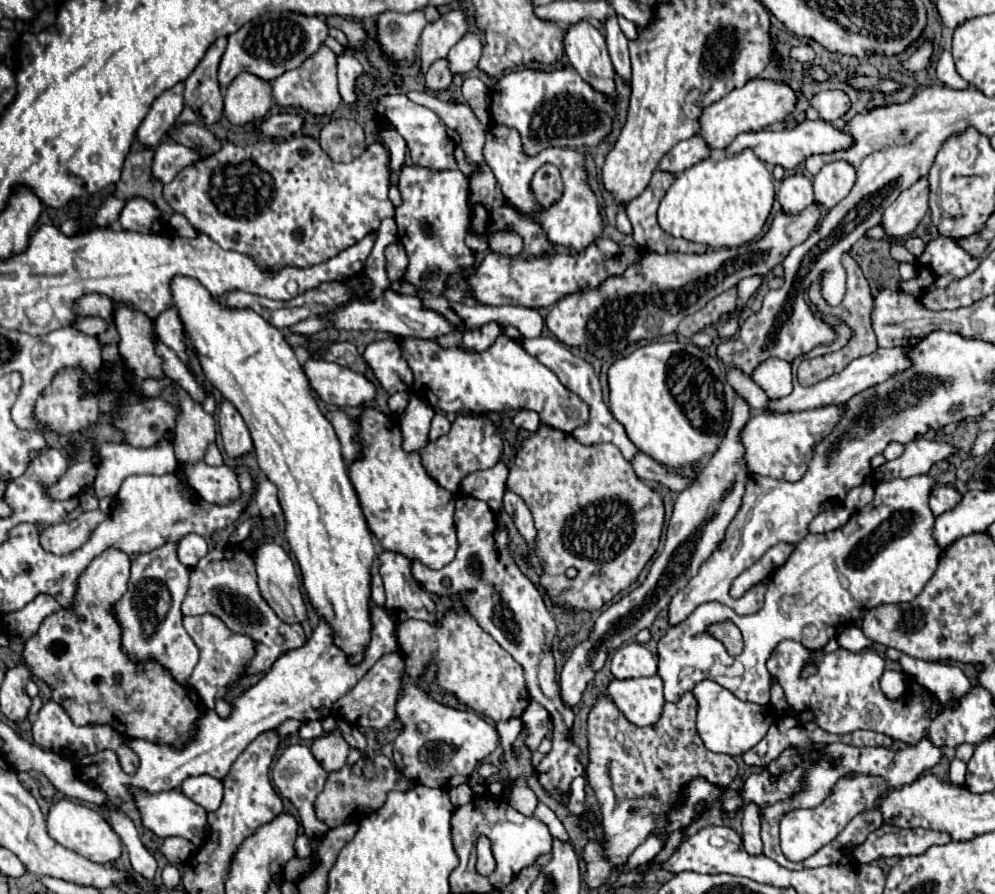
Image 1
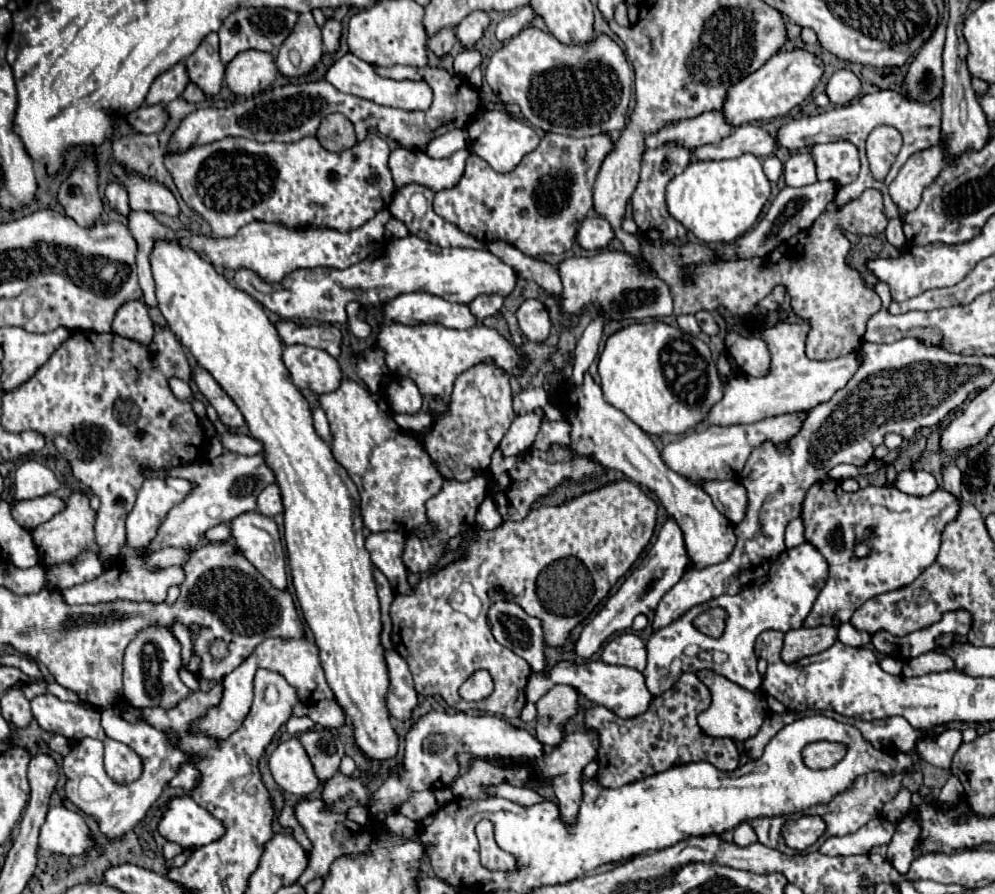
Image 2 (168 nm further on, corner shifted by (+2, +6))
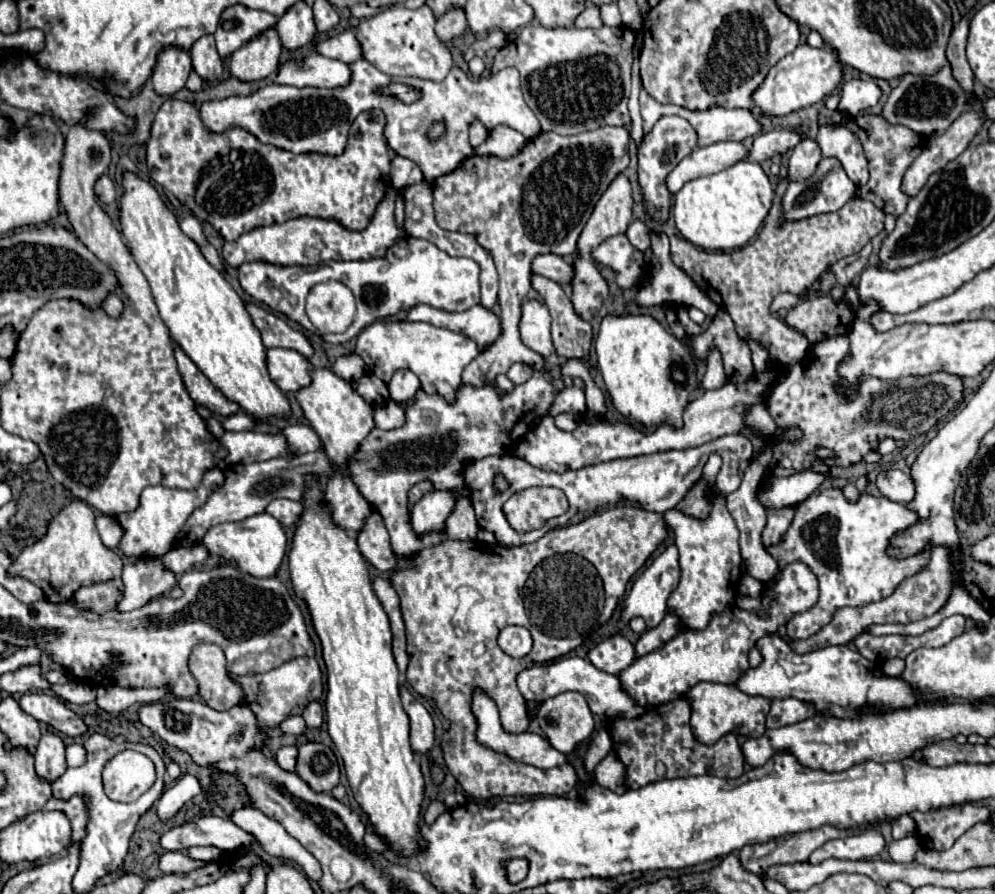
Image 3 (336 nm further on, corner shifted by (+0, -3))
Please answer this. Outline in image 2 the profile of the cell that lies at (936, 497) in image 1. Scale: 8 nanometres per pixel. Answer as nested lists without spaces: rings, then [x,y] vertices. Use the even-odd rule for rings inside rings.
[[[901,471],[897,475],[895,487],[901,489],[907,495],[915,495],[915,497],[927,497],[931,495],[939,485],[937,479],[931,473],[925,471]]]

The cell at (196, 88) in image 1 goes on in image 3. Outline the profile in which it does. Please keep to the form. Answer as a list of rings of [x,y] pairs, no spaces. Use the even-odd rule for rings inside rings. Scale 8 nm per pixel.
[[[201,36],[193,46],[191,46],[191,58],[193,58],[193,68],[203,80],[215,80],[223,72],[223,62],[217,54],[215,40],[213,36]]]

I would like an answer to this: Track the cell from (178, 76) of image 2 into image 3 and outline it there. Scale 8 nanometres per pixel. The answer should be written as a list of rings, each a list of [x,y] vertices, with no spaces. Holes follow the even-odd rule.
[[[165,46],[159,52],[151,74],[151,84],[155,92],[163,96],[173,96],[185,86],[191,68],[191,56],[187,50],[177,46]]]

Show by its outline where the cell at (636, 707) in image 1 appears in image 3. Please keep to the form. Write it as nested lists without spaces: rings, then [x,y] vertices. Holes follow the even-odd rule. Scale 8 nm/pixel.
[[[579,656],[559,658],[559,660],[553,660],[549,664],[533,664],[533,666],[525,668],[517,676],[517,688],[525,700],[541,700],[541,702],[547,698],[553,698],[557,694],[563,694],[567,690],[581,692],[593,714],[609,716],[609,718],[611,716],[635,718],[635,716],[645,712],[641,706],[637,706],[637,704],[633,704],[633,700],[629,700],[629,696],[621,688],[621,682],[617,676],[607,674],[603,670],[597,670],[593,664],[589,664],[589,660],[583,660]]]

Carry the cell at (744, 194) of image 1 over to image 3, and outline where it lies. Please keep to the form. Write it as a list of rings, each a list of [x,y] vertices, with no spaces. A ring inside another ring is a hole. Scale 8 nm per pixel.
[[[741,160],[717,174],[687,182],[675,196],[673,220],[685,240],[705,250],[733,250],[757,234],[771,208],[773,188],[757,162]]]

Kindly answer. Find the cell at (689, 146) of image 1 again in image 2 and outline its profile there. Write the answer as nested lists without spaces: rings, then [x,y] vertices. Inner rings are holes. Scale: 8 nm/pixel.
[[[707,111],[695,119],[687,119],[679,125],[665,127],[657,135],[653,135],[653,141],[657,141],[657,147],[677,143],[683,149],[695,151],[697,147],[719,143],[731,131],[733,127],[727,127],[727,123],[723,123],[723,115],[719,115],[719,111]]]

